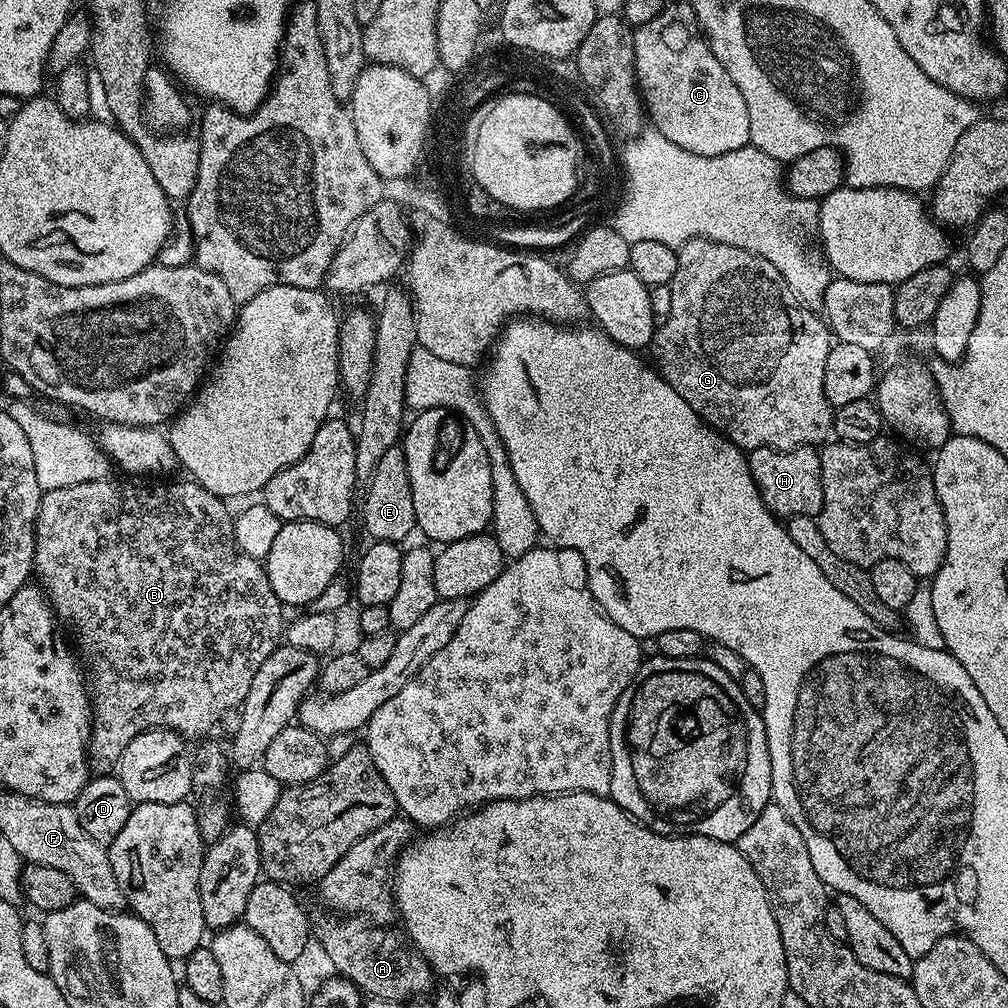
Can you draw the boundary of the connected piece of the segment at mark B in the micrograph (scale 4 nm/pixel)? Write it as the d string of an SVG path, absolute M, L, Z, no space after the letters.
M107 478L100 481L78 482L77 485L62 486L58 489L45 491L40 497L40 509L38 510L38 518L36 519L36 545L34 546L34 558L32 559L35 579L38 581L39 587L44 589L44 595L48 597L48 602L52 605L55 619L60 622L65 620L76 631L76 640L80 643L80 648L84 651L85 658L88 659L89 669L87 668L87 671L90 673L90 703L92 705L92 736L88 740L88 762L91 771L96 774L111 773L116 767L122 750L126 750L126 746L130 746L130 742L134 742L134 738L138 738L138 734L142 734L146 730L169 728L171 732L176 732L189 742L196 742L201 738L207 737L211 733L208 731L211 730L212 723L223 712L228 712L231 708L233 710L239 709L243 705L246 694L250 694L250 685L254 683L254 674L258 674L258 666L262 666L262 662L266 662L266 658L270 658L272 651L278 647L278 641L281 639L286 627L286 619L284 620L285 605L281 604L280 599L272 593L270 578L268 577L265 565L261 561L250 557L239 548L238 542L235 540L233 513L228 513L228 508L224 505L227 503L221 497L210 494L210 490L206 490L201 484L195 482L187 482L188 484L152 484L147 488L144 482L123 484L122 481L114 479Z

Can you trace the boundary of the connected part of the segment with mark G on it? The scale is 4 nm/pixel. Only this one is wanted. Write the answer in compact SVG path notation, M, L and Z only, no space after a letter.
M699 238L687 240L678 249L678 270L674 274L671 286L670 318L663 320L657 327L656 335L652 337L650 353L652 352L653 357L651 356L651 359L664 381L670 386L674 386L674 390L678 390L678 394L682 398L686 398L686 402L690 402L692 409L707 422L709 428L721 432L727 440L745 450L754 448L787 450L820 446L833 435L834 409L826 396L824 383L826 382L826 358L832 349L834 337L827 323L819 315L816 317L812 313L815 311L811 307L805 306L797 300L788 283L782 278L782 274L778 274L778 270L774 270L774 266L770 266L770 262L766 262L766 258L762 258L750 250L742 250L738 246L715 244L713 240Z

